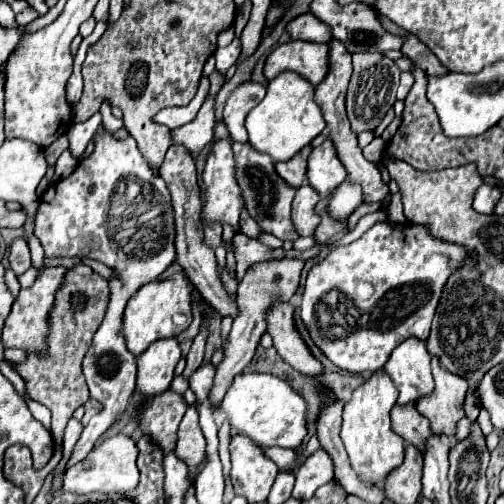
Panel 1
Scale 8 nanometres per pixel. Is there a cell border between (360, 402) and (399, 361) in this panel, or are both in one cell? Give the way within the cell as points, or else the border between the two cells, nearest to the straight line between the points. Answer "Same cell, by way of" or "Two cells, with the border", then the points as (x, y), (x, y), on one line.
Two cells, with the border (384, 369), (390, 375), (390, 378), (392, 378), (393, 383), (396, 385), (397, 391), (399, 391), (397, 405)

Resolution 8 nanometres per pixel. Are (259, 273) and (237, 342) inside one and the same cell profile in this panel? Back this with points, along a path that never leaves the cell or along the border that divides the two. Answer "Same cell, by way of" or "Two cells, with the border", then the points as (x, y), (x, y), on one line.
Same cell, by way of (246, 334)

